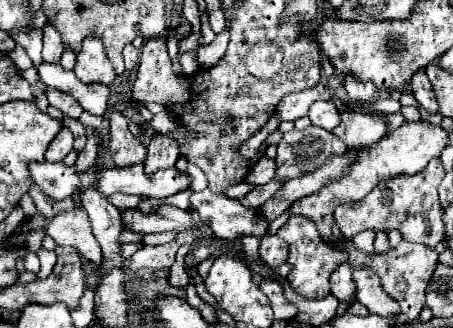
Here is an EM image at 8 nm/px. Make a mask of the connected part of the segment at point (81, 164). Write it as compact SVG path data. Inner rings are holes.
M87 128L87 144L85 144L85 148L81 150L81 154L79 154L75 166L77 166L79 170L87 170L87 168L91 168L95 162L97 162L97 134L95 134L93 128Z

